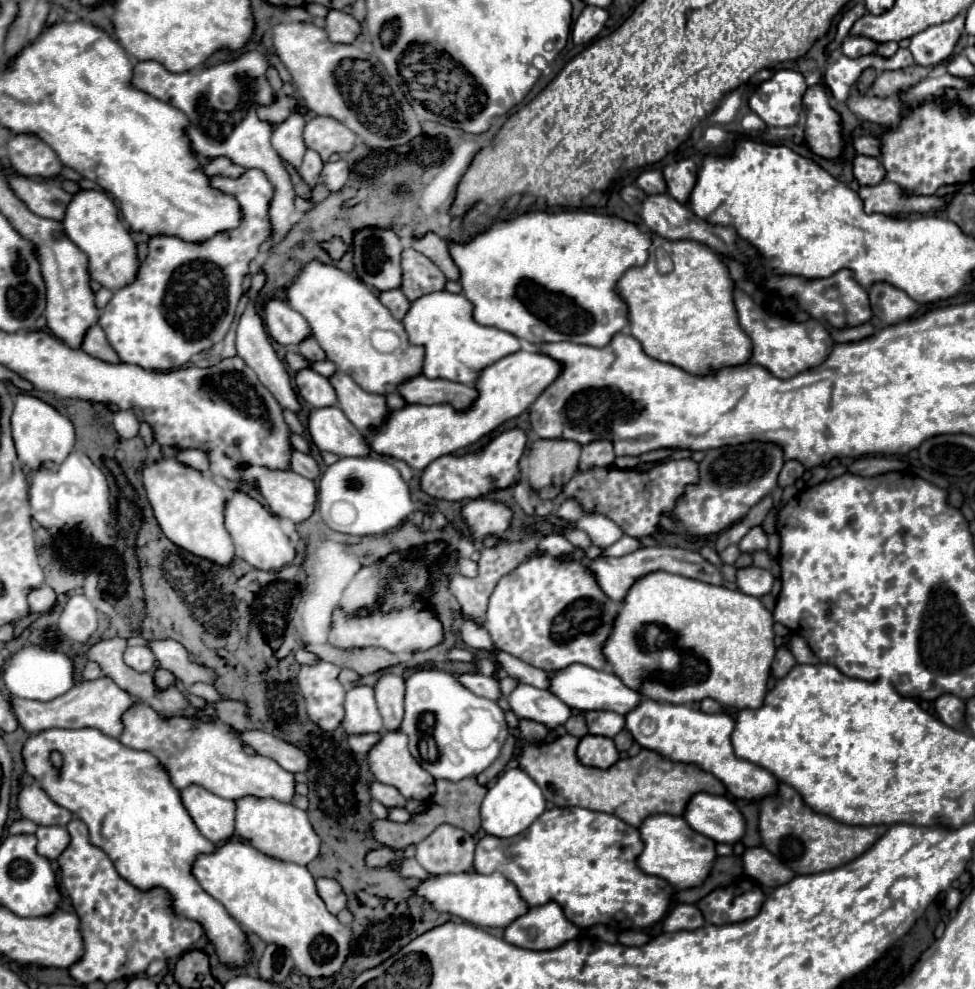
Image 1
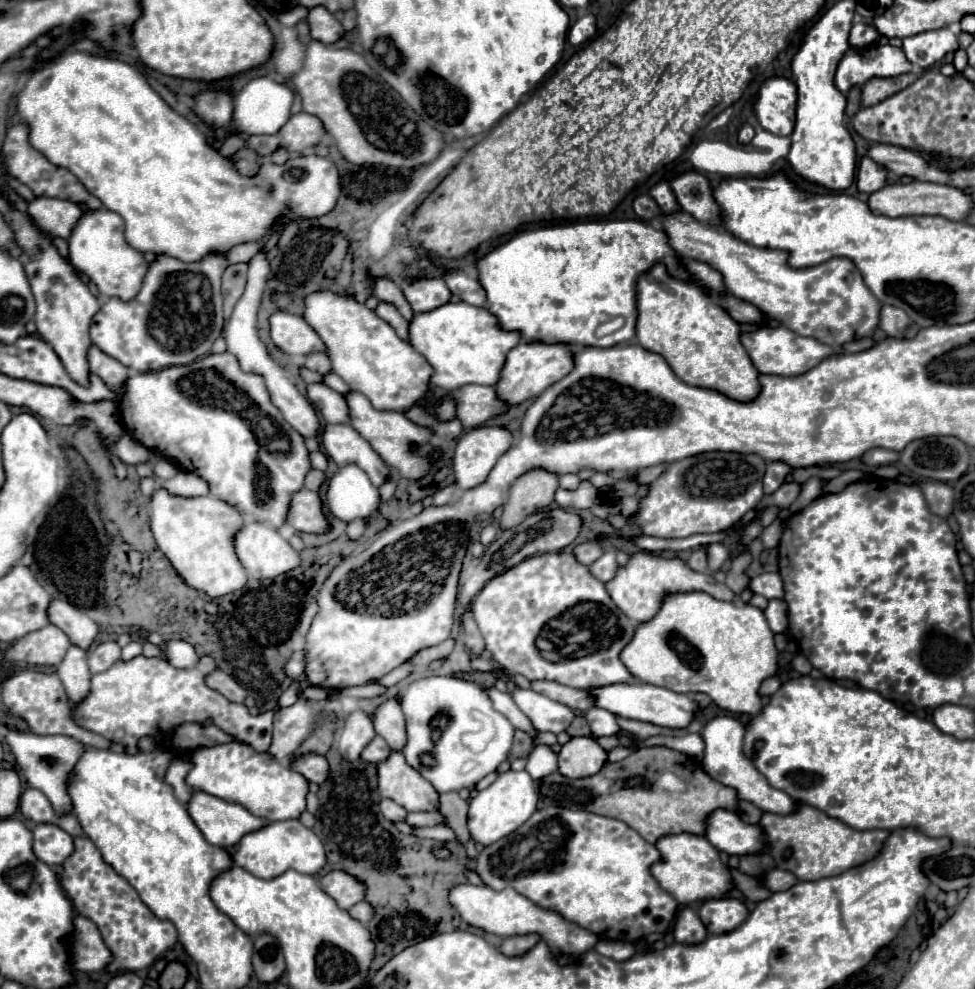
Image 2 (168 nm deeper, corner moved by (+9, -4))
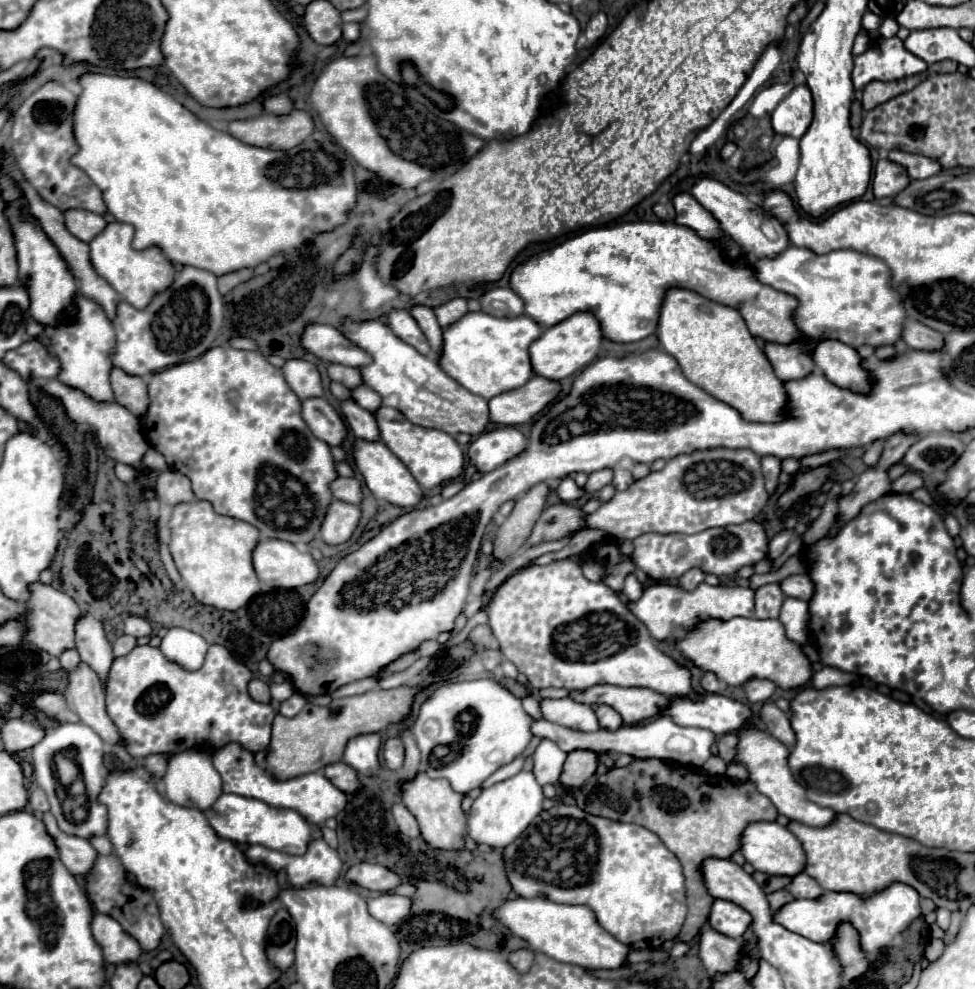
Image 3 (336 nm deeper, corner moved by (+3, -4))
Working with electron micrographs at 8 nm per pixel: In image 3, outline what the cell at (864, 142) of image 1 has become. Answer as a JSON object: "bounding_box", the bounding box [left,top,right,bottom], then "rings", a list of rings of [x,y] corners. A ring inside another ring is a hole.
{"bounding_box":[889,149,941,179],"rings":[[[895,149],[895,151],[889,151],[889,159],[903,165],[911,179],[927,179],[941,171],[941,165],[937,161],[923,155],[911,155],[911,153]]]}

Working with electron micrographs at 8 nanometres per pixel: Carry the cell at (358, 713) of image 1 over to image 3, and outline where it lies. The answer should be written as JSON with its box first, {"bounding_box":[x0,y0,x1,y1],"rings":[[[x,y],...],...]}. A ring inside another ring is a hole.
{"bounding_box":[343,733,381,775],"rings":[[[377,733],[357,735],[347,743],[343,761],[351,765],[359,775],[375,775],[379,771],[381,737]]]}

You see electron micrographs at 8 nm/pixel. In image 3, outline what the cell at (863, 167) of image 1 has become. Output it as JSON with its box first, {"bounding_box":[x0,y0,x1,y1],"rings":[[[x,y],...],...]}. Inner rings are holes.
{"bounding_box":[873,159,909,199],"rings":[[[881,159],[875,165],[875,175],[873,175],[873,193],[877,199],[881,197],[895,197],[899,195],[899,191],[903,191],[909,185],[909,175],[905,171],[905,167],[889,161],[889,159]]]}

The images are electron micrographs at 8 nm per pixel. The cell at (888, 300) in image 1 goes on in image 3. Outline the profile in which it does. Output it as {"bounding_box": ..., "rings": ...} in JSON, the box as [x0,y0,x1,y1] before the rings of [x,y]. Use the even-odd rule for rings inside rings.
{"bounding_box":[903,321,945,351],"rings":[[[905,321],[903,325],[903,341],[915,351],[939,351],[945,343],[945,335],[925,327],[919,321]]]}

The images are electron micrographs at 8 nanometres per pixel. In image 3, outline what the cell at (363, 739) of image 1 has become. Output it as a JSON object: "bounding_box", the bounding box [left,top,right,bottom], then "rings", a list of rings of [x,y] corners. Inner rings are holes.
{"bounding_box":[383,739,403,769],"rings":[[[389,739],[383,747],[383,757],[385,757],[385,765],[389,769],[401,769],[403,767],[403,741],[401,739]]]}

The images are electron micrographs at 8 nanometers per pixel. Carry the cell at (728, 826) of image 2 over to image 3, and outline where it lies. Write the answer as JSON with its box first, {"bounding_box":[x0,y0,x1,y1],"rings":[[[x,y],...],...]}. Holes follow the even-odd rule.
{"bounding_box":[741,823,807,877],"rings":[[[751,823],[741,839],[741,853],[745,855],[747,863],[755,867],[755,871],[761,871],[765,875],[787,875],[795,877],[803,873],[803,867],[807,865],[807,857],[803,855],[803,847],[787,827],[779,823]]]}

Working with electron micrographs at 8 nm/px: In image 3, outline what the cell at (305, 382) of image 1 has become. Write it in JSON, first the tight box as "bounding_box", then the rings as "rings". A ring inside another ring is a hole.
{"bounding_box":[341,399,379,441],"rings":[[[353,399],[343,401],[341,411],[345,415],[345,421],[347,421],[349,429],[355,433],[357,439],[379,441],[379,427],[377,427],[377,419],[375,419],[373,413],[359,407]]]}

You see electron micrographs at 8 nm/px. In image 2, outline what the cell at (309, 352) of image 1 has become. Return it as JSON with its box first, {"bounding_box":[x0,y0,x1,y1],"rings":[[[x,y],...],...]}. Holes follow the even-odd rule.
{"bounding_box":[303,353,331,375],"rings":[[[309,353],[309,355],[305,355],[303,365],[307,369],[311,369],[311,371],[321,373],[321,375],[325,375],[325,373],[331,371],[331,363],[329,363],[329,359],[327,359],[325,353]]]}

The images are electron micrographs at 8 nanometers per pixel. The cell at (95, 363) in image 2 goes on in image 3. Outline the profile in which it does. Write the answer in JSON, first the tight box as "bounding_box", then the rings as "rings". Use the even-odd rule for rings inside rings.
{"bounding_box":[111,367,149,417],"rings":[[[115,367],[111,371],[111,385],[117,403],[123,403],[123,407],[127,407],[137,417],[143,417],[147,413],[149,399],[147,399],[147,383],[143,377],[127,375]]]}

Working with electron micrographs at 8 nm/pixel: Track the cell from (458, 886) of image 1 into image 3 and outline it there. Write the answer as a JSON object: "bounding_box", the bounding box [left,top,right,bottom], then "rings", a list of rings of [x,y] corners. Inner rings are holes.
{"bounding_box":[495,899,629,969],"rings":[[[509,899],[495,911],[505,927],[509,927],[517,937],[525,939],[533,951],[545,953],[555,961],[579,965],[583,969],[619,969],[627,965],[629,947],[619,943],[611,933],[599,927],[595,913],[581,905],[561,905],[549,899]]]}

